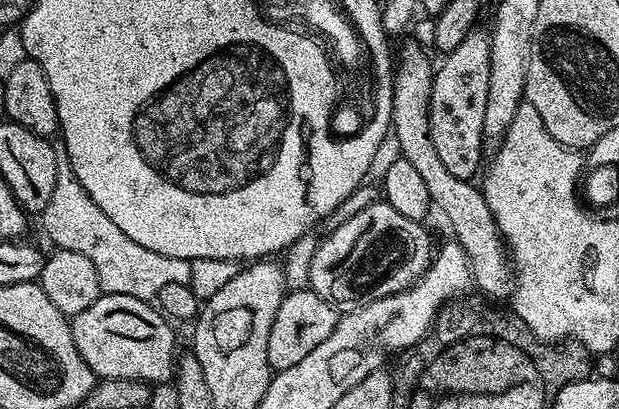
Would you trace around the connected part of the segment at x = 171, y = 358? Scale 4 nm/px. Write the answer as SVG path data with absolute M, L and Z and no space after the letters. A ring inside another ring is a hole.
M102 293L87 309L72 316L69 328L75 341L75 349L79 349L79 357L87 361L98 380L126 379L156 385L174 378L179 358L177 351L177 335L173 332L174 324L166 319L152 302L139 297L127 297L123 293L106 295Z

